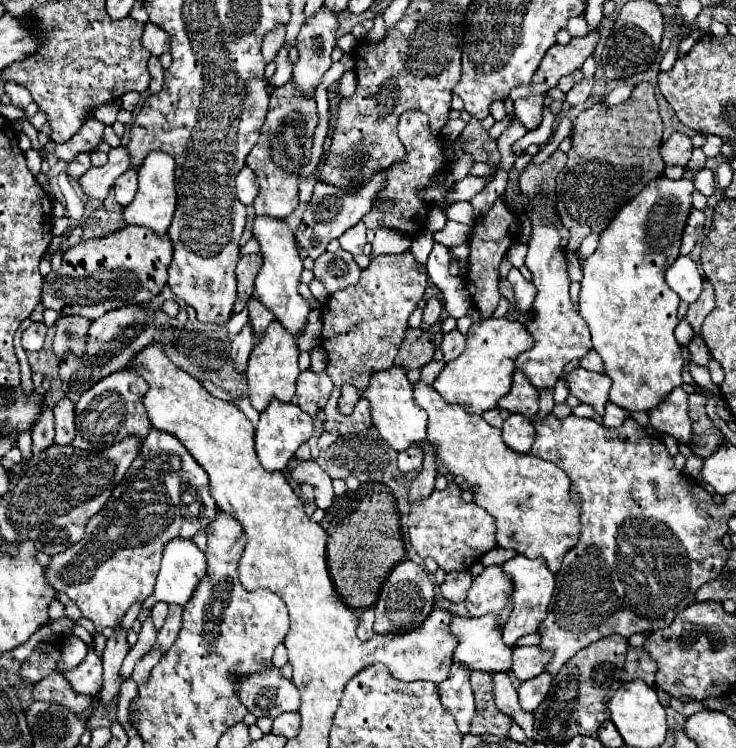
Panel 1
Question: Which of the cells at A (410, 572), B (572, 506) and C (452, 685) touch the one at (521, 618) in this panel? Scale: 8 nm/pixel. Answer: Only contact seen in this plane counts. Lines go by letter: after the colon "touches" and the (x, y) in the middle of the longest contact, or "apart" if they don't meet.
A: apart
B: touches (541, 558)
C: apart

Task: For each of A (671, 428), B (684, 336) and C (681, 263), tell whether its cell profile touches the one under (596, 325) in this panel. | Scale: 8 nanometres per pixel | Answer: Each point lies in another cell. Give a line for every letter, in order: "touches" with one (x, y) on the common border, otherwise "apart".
A: touches (664, 398)
B: touches (674, 335)
C: touches (667, 282)

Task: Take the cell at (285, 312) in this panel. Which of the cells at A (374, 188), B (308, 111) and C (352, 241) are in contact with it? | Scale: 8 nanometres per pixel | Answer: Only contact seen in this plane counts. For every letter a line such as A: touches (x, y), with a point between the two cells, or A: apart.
A: touches (295, 240)
B: touches (270, 215)
C: apart

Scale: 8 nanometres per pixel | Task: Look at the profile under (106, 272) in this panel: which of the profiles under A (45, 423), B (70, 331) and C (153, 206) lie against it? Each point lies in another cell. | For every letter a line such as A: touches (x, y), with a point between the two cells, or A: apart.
A: apart
B: touches (77, 315)
C: touches (148, 227)

